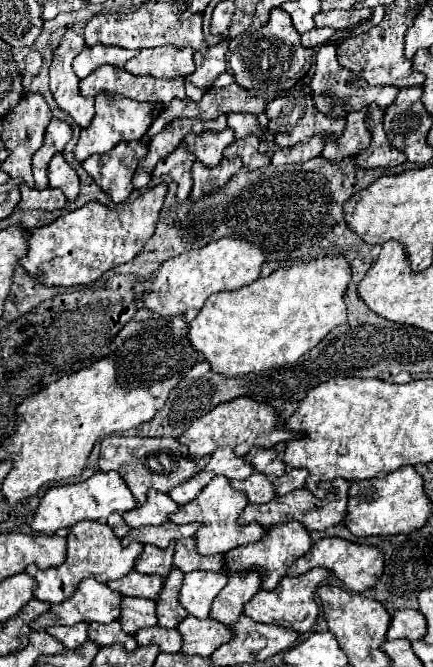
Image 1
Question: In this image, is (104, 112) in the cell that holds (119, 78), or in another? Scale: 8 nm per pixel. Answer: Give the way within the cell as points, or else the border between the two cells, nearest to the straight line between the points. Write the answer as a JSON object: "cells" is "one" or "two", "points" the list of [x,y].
{"cells":"two","points":[[94,97],[100,91],[107,91],[111,94],[117,93],[131,100],[137,100],[137,102],[161,103],[163,108]]}

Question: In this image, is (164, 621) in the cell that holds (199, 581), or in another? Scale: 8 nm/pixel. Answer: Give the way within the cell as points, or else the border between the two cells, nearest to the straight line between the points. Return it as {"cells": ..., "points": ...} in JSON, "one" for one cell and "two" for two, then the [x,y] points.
{"cells":"two","points":[[184,573],[181,591],[179,592],[179,604],[181,604],[181,606],[188,612],[188,615]]}

